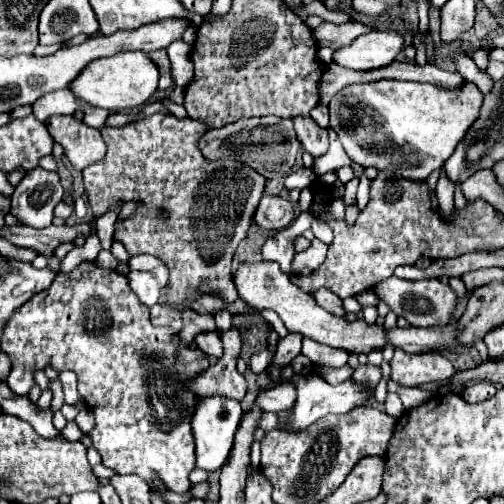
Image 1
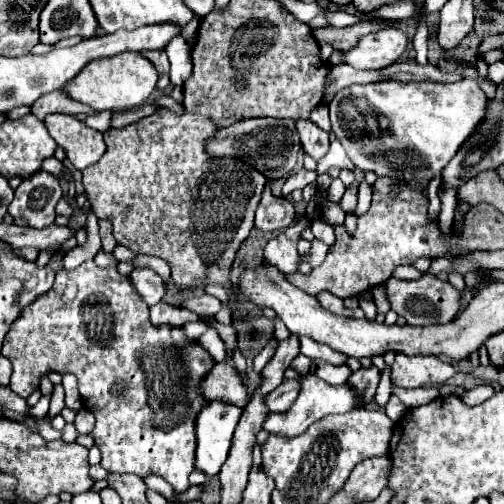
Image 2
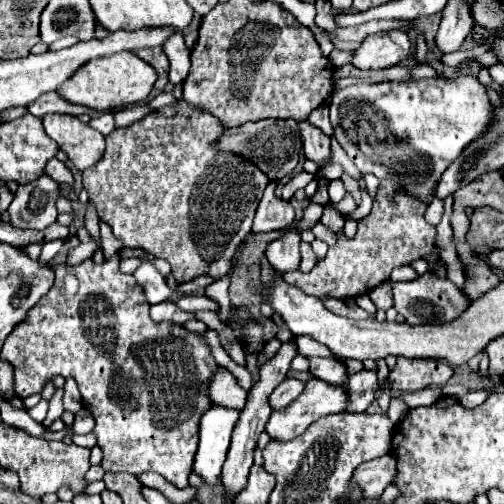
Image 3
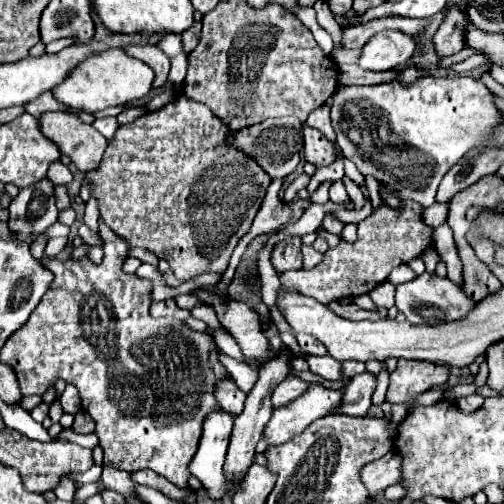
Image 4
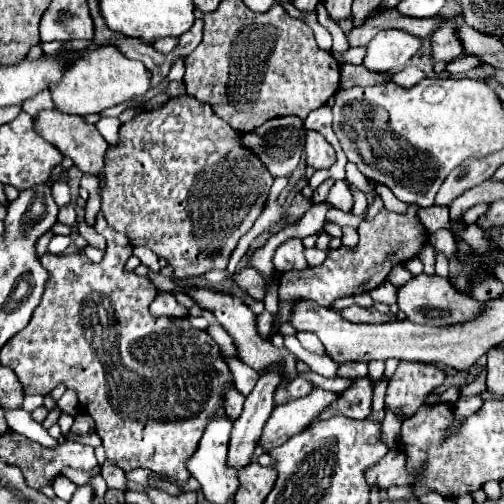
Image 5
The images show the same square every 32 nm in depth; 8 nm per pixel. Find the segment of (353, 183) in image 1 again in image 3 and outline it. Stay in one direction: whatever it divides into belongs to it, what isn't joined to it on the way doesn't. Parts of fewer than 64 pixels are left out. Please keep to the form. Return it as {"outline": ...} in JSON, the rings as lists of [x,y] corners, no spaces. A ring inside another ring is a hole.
{"outline":[[[348,192],[346,193],[344,198],[340,202],[334,204],[329,201],[328,204],[331,207],[336,208],[337,210],[339,210],[342,213],[349,213],[349,212],[354,211],[357,208],[356,201]]]}

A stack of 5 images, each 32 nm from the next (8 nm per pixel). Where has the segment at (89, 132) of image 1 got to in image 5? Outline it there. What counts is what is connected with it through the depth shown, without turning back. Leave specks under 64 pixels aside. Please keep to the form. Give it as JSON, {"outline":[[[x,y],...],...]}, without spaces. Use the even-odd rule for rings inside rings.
{"outline":[[[44,110],[34,120],[36,120],[36,132],[44,140],[52,142],[64,156],[70,156],[74,160],[74,164],[80,168],[80,172],[98,176],[100,178],[99,187],[104,186],[104,152],[108,148],[108,142],[100,136],[100,132],[96,130],[94,124],[86,124],[82,120],[82,116],[66,114],[66,112],[58,112],[58,110]]]}

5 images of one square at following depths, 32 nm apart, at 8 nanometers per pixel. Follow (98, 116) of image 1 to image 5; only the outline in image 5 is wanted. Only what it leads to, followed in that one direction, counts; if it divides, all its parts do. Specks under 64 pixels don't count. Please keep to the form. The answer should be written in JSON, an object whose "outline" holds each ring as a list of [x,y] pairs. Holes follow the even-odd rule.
{"outline":[[[100,118],[94,126],[100,130],[100,134],[106,138],[108,144],[116,144],[118,142],[118,128],[120,128],[120,120],[118,118]]]}

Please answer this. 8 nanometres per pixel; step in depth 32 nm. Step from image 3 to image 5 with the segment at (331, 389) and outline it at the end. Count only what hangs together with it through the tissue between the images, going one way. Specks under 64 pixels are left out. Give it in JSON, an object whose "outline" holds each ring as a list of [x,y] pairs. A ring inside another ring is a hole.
{"outline":[[[314,386],[308,396],[282,404],[280,408],[274,408],[272,416],[268,418],[268,424],[264,424],[260,444],[264,446],[266,452],[284,444],[288,438],[308,428],[310,422],[314,422],[328,406],[336,402],[336,398],[338,398],[336,392],[328,392],[324,388]]]}

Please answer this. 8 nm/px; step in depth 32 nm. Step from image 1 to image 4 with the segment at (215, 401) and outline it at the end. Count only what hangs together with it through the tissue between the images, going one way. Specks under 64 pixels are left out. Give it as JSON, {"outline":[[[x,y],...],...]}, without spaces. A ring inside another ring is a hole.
{"outline":[[[214,410],[204,418],[198,454],[190,462],[190,472],[208,488],[210,498],[222,498],[232,486],[224,480],[224,458],[230,442],[230,432],[236,414],[226,410]]]}

